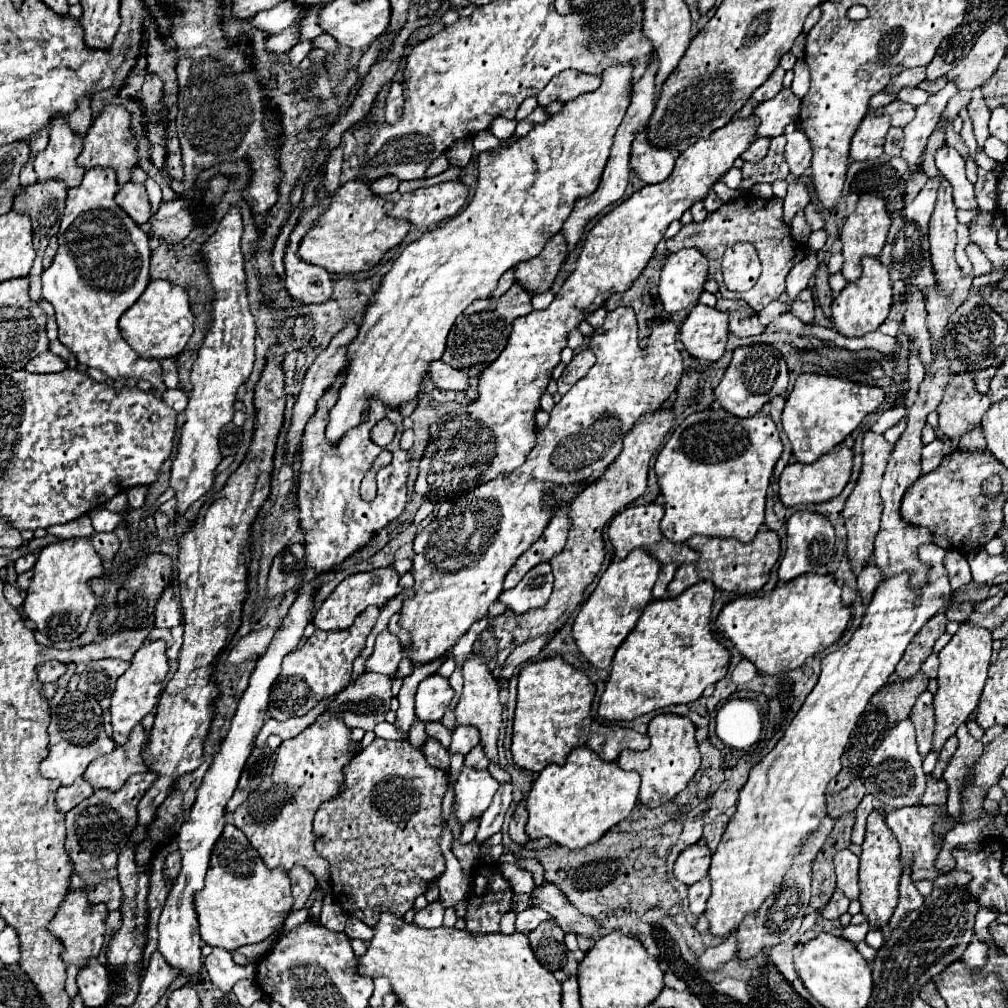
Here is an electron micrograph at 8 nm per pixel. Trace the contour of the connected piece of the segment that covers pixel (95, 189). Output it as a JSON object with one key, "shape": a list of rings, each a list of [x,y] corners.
{"shape":[[[109,167],[87,169],[79,187],[69,189],[67,207],[57,233],[59,249],[49,269],[43,271],[43,299],[55,307],[59,341],[69,347],[77,363],[103,371],[111,381],[147,381],[165,391],[163,369],[157,359],[141,359],[119,333],[119,317],[145,291],[149,283],[149,237],[113,201],[117,193],[115,171]]]}

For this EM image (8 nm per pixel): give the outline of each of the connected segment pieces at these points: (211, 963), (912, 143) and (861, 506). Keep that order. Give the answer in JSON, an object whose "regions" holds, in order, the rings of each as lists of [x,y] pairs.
{"regions":[[[[213,947],[211,955],[205,957],[205,969],[211,983],[221,991],[231,991],[237,981],[254,979],[257,972],[255,963],[248,961],[246,965],[238,965],[231,959],[231,953],[221,947]]],[[[947,83],[941,91],[933,93],[929,97],[927,103],[917,107],[917,115],[911,123],[907,123],[905,131],[905,147],[901,151],[901,157],[907,161],[909,165],[909,175],[919,171],[919,159],[923,155],[925,143],[929,139],[929,135],[933,133],[935,125],[939,123],[939,117],[945,109],[945,105],[949,103],[949,99],[957,93],[957,87],[953,83]]],[[[867,431],[863,437],[863,465],[861,465],[861,473],[859,479],[851,491],[851,495],[845,501],[845,509],[843,509],[843,519],[845,519],[845,527],[847,527],[847,557],[851,567],[863,567],[865,563],[869,563],[873,559],[873,541],[877,537],[879,531],[879,519],[881,519],[881,497],[879,497],[879,487],[881,487],[881,477],[885,473],[887,467],[887,459],[889,459],[889,451],[893,449],[893,445],[889,445],[883,435],[877,435],[873,431]]]]}

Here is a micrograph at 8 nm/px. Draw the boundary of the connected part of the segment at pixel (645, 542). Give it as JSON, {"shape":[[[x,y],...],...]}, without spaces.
{"shape":[[[643,505],[643,507],[627,507],[625,511],[621,511],[609,525],[607,529],[607,535],[609,535],[609,541],[613,545],[613,551],[615,551],[615,557],[619,559],[625,559],[627,553],[631,549],[645,549],[647,553],[651,553],[661,565],[667,565],[667,563],[689,563],[689,561],[697,561],[699,555],[697,551],[689,549],[685,543],[669,543],[661,531],[659,531],[659,521],[663,517],[663,507],[661,505]]]}

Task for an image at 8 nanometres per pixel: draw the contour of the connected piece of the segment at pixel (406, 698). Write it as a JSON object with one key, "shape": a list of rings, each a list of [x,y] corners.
{"shape":[[[429,663],[429,667],[415,667],[411,671],[411,675],[407,675],[403,679],[403,687],[397,695],[399,699],[399,709],[397,709],[397,721],[395,721],[395,727],[401,731],[401,733],[409,733],[409,729],[413,727],[413,723],[417,723],[417,715],[415,715],[415,705],[413,705],[413,697],[415,697],[415,691],[417,691],[417,685],[427,677],[427,675],[433,675],[437,669],[439,669],[441,663]]]}

